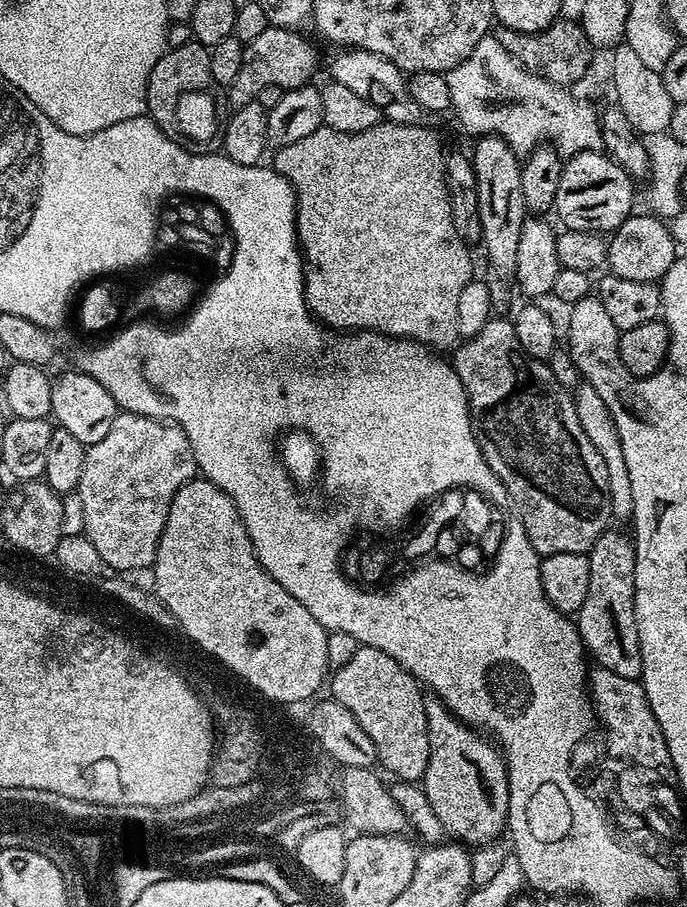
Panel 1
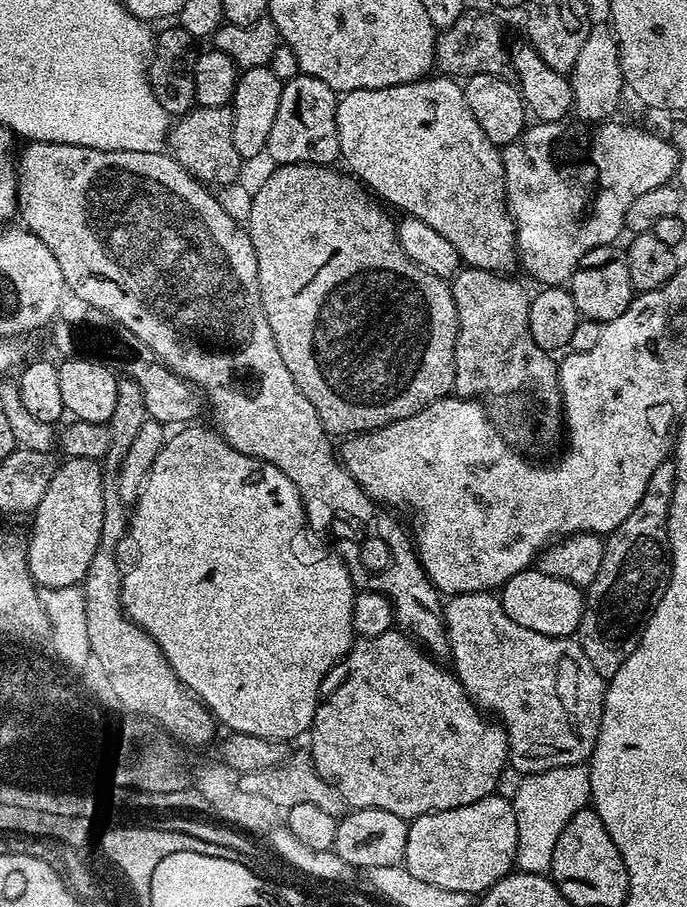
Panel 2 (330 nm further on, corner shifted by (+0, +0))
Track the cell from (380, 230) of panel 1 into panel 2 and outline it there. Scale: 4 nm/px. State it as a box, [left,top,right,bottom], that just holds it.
[246,164,460,438]

